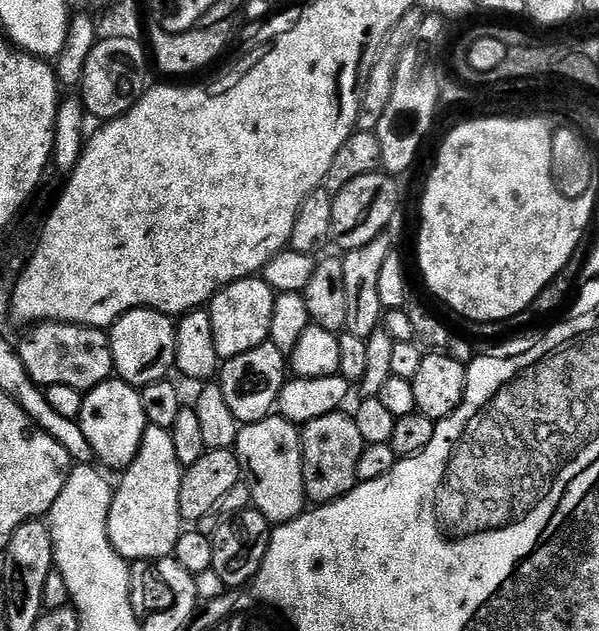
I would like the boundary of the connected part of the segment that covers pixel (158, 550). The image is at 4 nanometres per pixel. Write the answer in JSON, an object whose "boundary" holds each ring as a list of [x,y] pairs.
{"boundary":[[[146,425],[143,438],[140,440],[140,448],[136,452],[136,456],[126,469],[122,471],[122,476],[119,486],[116,485],[113,494],[112,504],[109,507],[108,512],[108,538],[112,543],[113,548],[117,552],[117,555],[123,557],[127,562],[156,562],[160,558],[168,558],[172,555],[179,536],[183,531],[183,525],[181,525],[181,492],[183,493],[183,468],[179,465],[176,454],[176,446],[172,433],[163,427],[157,427],[153,425]]]}

